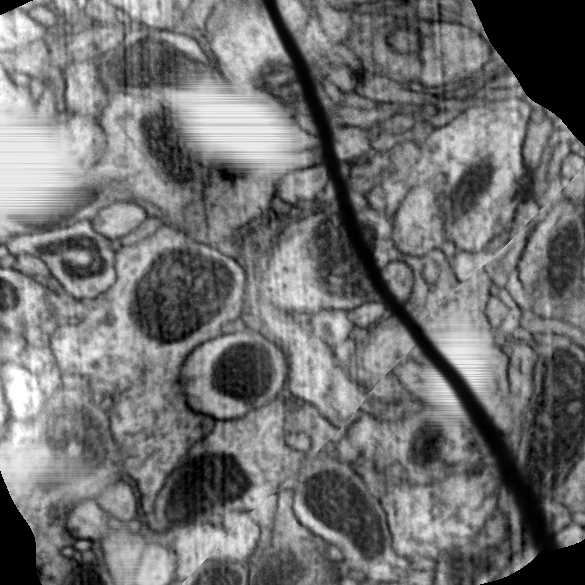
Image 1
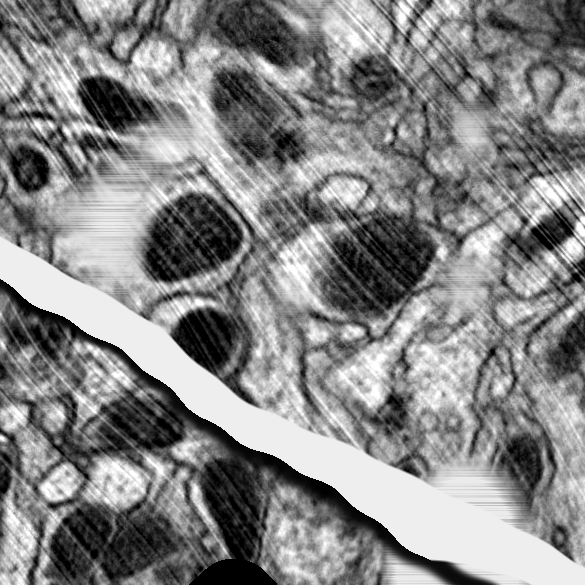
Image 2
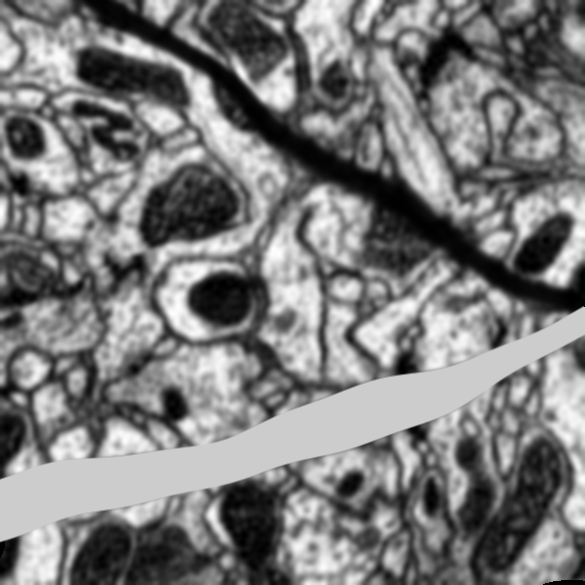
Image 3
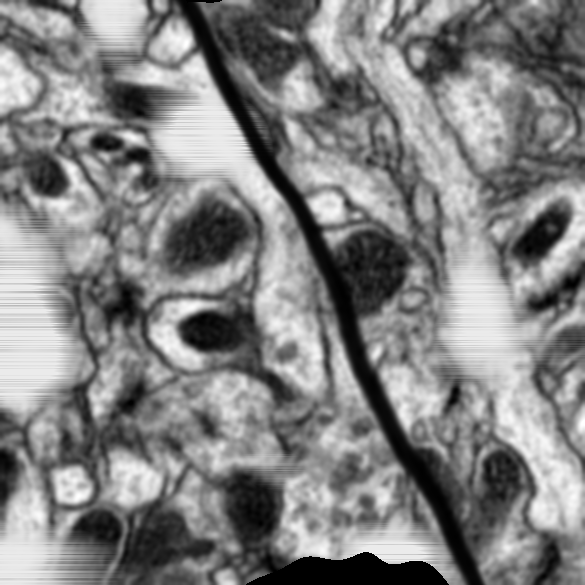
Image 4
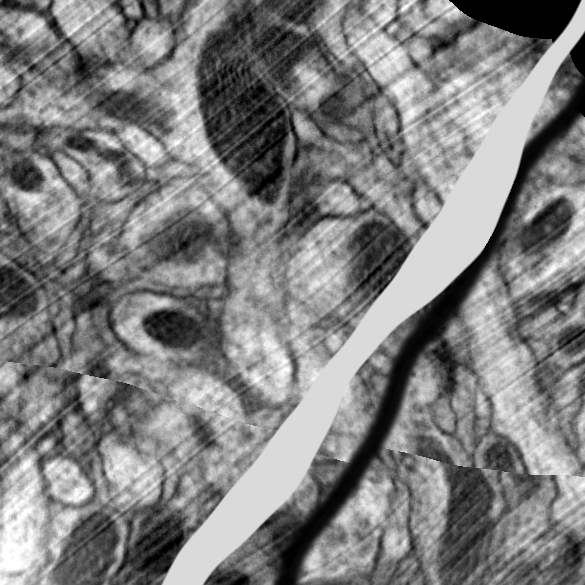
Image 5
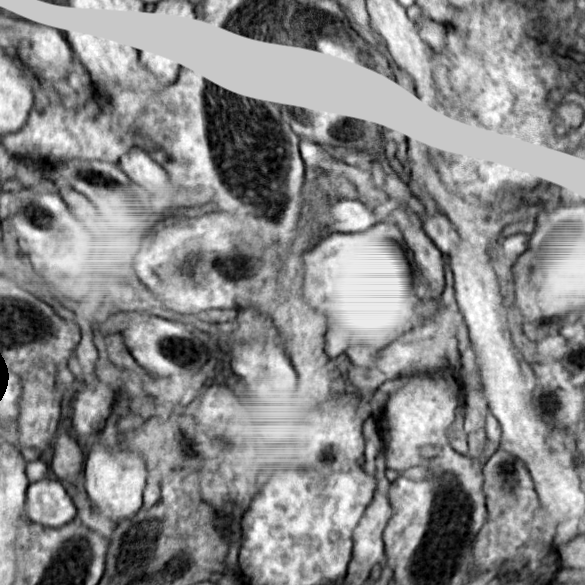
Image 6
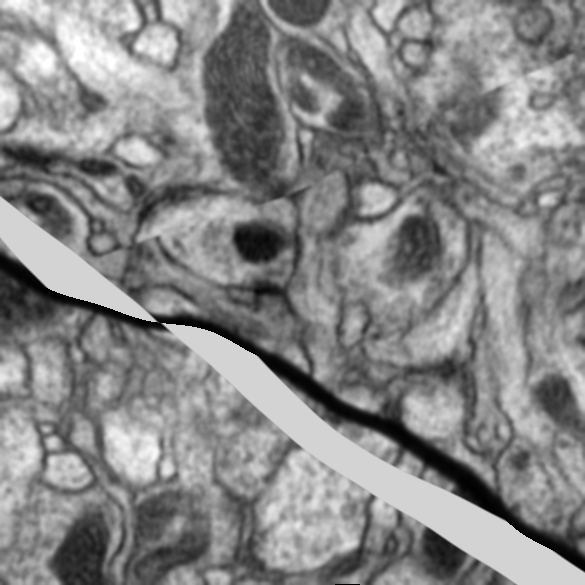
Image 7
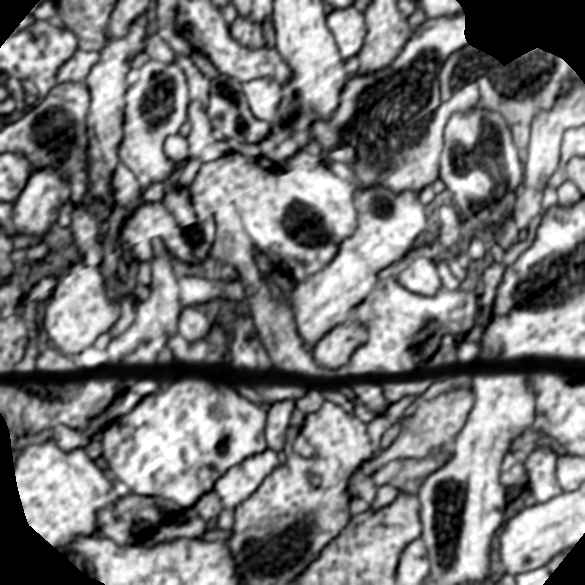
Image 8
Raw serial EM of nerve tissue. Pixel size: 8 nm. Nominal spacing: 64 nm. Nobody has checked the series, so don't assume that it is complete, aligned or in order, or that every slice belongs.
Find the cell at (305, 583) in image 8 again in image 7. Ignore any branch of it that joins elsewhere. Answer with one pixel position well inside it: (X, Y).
(536, 505)

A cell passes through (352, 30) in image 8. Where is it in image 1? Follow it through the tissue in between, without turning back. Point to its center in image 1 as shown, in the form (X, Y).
(74, 147)

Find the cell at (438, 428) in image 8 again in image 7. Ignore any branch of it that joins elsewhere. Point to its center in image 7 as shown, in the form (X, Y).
(481, 373)

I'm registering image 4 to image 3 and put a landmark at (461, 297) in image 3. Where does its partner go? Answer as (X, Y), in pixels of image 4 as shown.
(417, 350)

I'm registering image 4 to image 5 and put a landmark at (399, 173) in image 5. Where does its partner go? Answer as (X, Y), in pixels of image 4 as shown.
(396, 180)

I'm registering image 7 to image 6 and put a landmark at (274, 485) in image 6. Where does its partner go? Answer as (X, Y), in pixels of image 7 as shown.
(288, 464)

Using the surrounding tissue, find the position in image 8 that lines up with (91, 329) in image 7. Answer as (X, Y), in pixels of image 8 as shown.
(87, 209)

